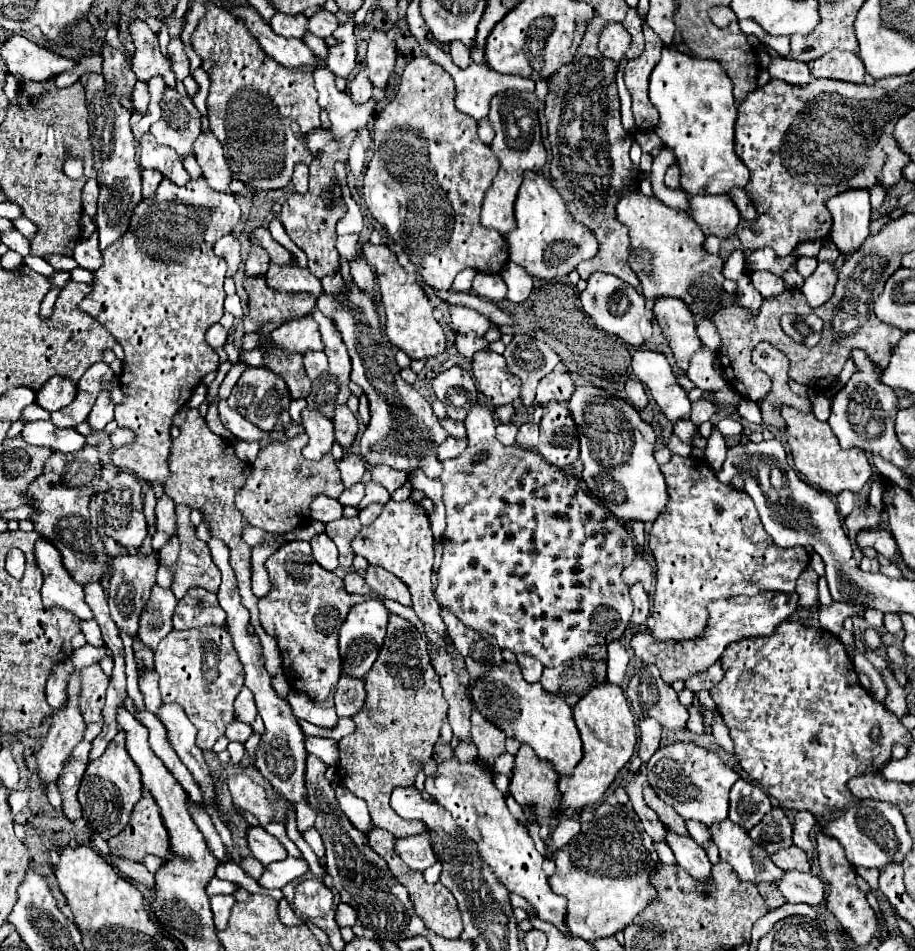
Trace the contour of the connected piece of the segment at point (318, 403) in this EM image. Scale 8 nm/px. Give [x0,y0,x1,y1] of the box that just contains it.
[305,308,351,420]

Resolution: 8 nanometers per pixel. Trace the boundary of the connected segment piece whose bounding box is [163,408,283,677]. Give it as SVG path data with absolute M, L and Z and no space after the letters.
M191 408L187 412L187 420L181 424L181 434L173 440L171 454L169 454L169 470L171 478L167 480L165 494L175 500L175 504L185 504L189 508L201 508L203 510L203 520L209 522L211 534L215 538L221 538L227 548L231 550L231 568L235 570L237 576L237 586L241 592L243 606L251 612L251 626L255 628L255 634L259 637L263 648L265 668L272 676L283 672L282 658L276 640L268 635L261 624L259 624L259 608L257 608L257 596L251 592L251 546L243 542L241 532L249 522L241 512L237 512L235 506L235 496L237 492L245 486L245 480L251 472L251 466L243 460L239 460L233 452L233 444L223 440L221 436L213 434L207 426L205 416L197 410Z

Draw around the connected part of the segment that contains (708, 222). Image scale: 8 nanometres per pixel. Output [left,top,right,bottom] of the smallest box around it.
[689,194,739,238]

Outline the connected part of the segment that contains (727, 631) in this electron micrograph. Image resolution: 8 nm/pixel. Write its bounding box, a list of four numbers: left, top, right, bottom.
[631,592,799,684]

